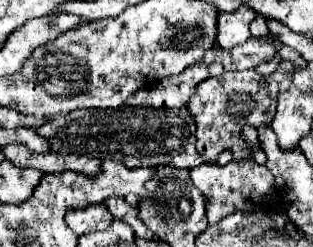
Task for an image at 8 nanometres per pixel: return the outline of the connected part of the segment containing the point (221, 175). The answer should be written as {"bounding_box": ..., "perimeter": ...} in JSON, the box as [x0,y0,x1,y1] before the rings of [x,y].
{"bounding_box":[190,156,288,224],"perimeter":[[[252,156],[244,160],[232,160],[226,166],[216,166],[216,164],[196,166],[190,170],[190,178],[194,186],[208,198],[208,204],[206,204],[208,224],[216,224],[222,218],[234,214],[236,210],[256,212],[264,208],[274,208],[276,214],[280,214],[282,218],[288,218],[288,214],[284,212],[284,206],[280,204],[280,194],[276,192],[276,182],[272,172],[268,172],[266,166],[256,164]]]}

